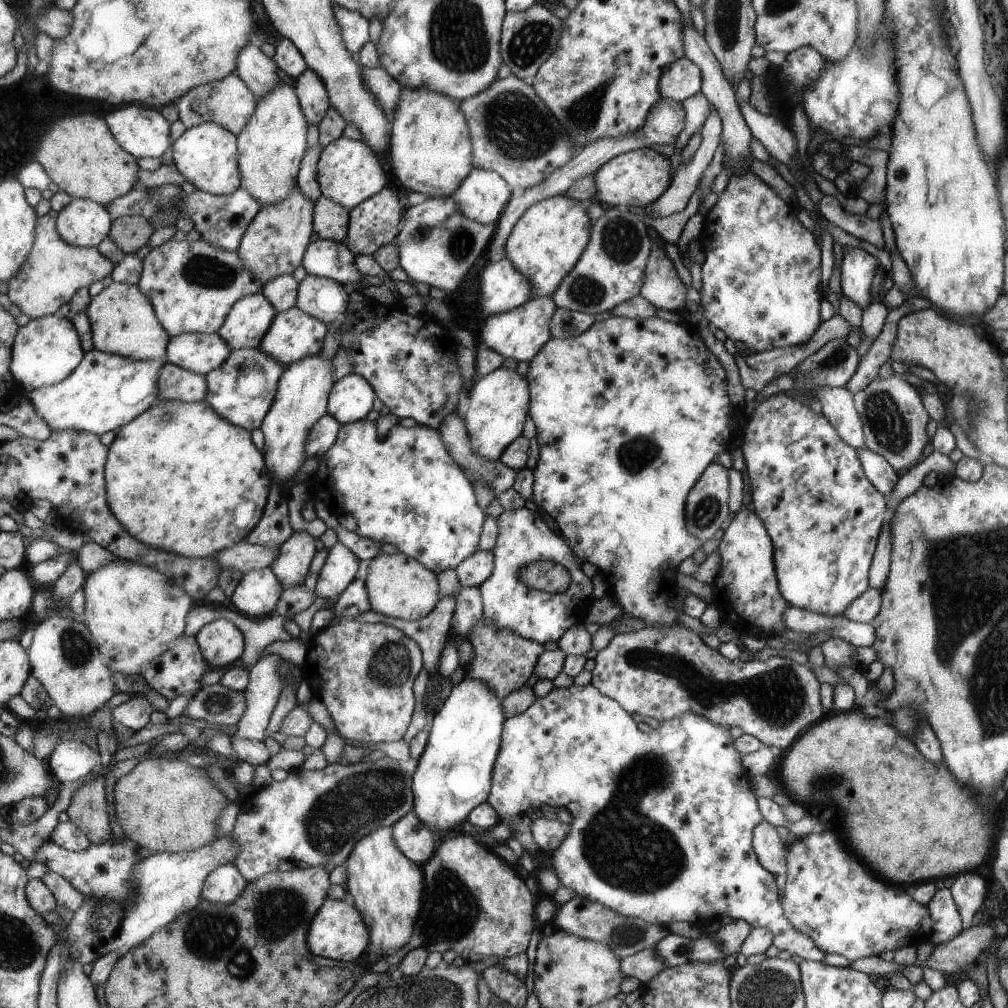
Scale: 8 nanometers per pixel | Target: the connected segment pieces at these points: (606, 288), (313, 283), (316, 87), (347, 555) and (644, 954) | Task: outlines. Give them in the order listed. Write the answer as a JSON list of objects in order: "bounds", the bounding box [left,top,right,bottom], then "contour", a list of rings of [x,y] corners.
[{"bounds":[551,206,649,315],"contour":[[[626,206],[607,208],[590,227],[590,240],[581,258],[562,282],[551,292],[555,306],[589,315],[611,310],[624,300],[639,295],[645,280],[646,260],[649,258],[647,228],[631,214]]]},{"bounds":[295,274,350,324],"contour":[[[306,274],[298,283],[295,306],[306,312],[307,316],[314,316],[323,324],[331,324],[347,310],[350,292],[349,286]]]},{"bounds":[294,68,330,126],"contour":[[[306,68],[305,72],[295,79],[294,92],[298,95],[307,124],[317,126],[330,106],[327,91],[319,76]]]},{"bounds":[315,541,358,600],"contour":[[[340,541],[326,552],[315,589],[316,597],[337,600],[342,592],[355,580],[358,573],[358,558]]]},{"bounds":[619,946,665,984],"contour":[[[653,946],[643,948],[642,951],[636,952],[634,955],[623,957],[619,962],[622,976],[637,978],[641,984],[649,982],[665,968],[663,962],[657,958]]]}]

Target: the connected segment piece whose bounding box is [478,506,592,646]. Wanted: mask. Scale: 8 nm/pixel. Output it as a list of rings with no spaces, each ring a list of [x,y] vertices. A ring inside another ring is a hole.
[[[526,507],[505,510],[497,517],[498,539],[491,552],[494,554],[494,569],[479,587],[482,598],[482,619],[495,629],[509,629],[526,640],[544,645],[556,642],[577,622],[577,598],[592,600],[591,578],[581,571],[581,562],[569,550],[567,540],[547,525],[542,514],[531,512]],[[538,561],[554,561],[563,566],[570,575],[568,588],[561,593],[547,593],[526,586],[520,580],[524,567]]]

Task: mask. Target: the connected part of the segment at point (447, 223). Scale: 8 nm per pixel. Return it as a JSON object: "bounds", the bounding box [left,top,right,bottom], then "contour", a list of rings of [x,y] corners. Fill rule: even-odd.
{"bounds":[393,197,496,292],"contour":[[[449,197],[430,198],[415,206],[408,206],[393,244],[397,248],[399,266],[415,286],[424,290],[430,286],[445,292],[455,290],[465,272],[483,252],[483,244],[490,244],[496,224],[479,224],[467,220],[459,212],[458,204]]]}

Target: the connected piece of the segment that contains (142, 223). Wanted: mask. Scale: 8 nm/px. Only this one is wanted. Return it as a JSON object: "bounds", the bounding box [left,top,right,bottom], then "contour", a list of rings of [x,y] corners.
{"bounds":[110,216,153,254],"contour":[[[141,216],[117,218],[110,231],[110,238],[127,254],[135,253],[153,234],[152,224]]]}

